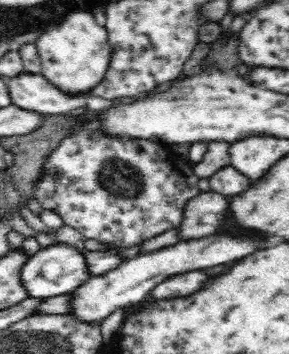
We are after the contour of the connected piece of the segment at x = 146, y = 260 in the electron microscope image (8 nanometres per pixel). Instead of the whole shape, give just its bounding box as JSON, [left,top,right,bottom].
[69,234,263,324]

